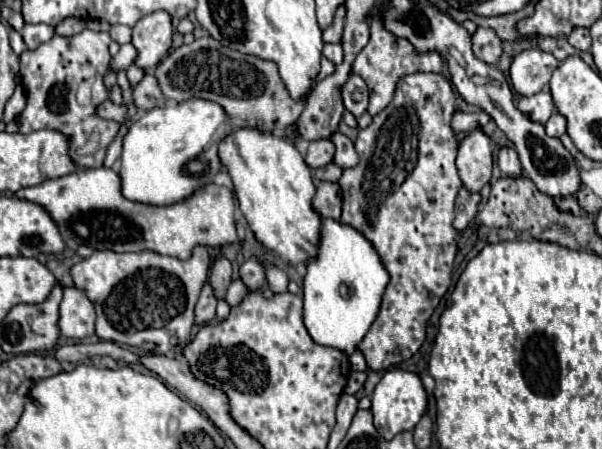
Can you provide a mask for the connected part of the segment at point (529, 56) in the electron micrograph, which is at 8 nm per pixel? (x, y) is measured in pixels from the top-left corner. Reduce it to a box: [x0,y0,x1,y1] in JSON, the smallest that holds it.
[510,50,558,96]

